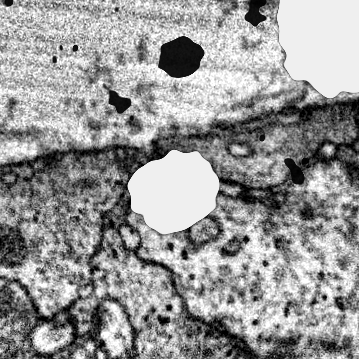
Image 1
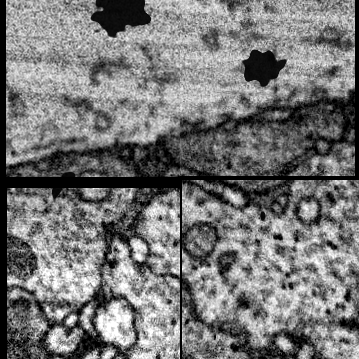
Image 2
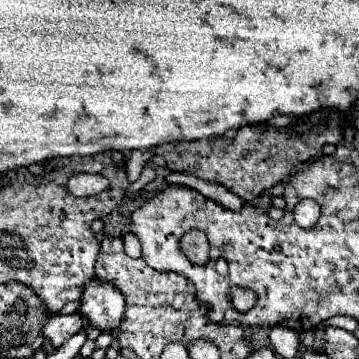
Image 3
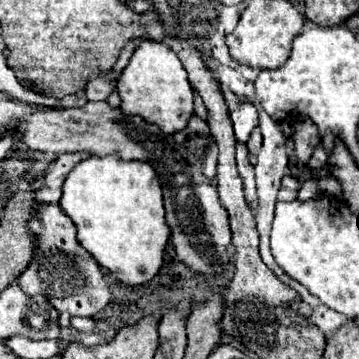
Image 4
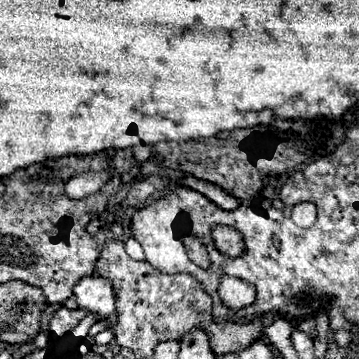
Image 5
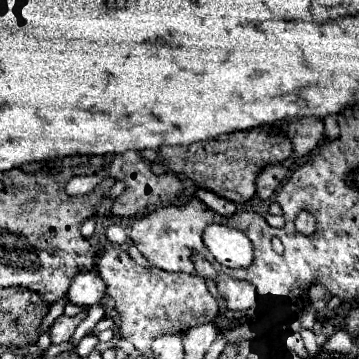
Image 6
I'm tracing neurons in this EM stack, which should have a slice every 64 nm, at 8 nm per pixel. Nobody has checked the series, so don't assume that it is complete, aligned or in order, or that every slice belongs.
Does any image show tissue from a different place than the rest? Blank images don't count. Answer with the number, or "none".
4

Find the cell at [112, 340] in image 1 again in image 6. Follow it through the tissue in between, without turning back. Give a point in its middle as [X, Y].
[89, 289]

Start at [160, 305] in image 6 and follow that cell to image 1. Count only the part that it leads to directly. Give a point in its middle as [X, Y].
[165, 340]

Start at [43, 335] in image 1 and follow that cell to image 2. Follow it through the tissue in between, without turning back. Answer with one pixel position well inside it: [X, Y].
[58, 342]

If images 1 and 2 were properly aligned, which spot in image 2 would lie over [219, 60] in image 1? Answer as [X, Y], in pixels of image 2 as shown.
[212, 55]

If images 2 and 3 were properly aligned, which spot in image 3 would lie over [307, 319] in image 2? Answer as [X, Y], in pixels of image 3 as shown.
[305, 319]

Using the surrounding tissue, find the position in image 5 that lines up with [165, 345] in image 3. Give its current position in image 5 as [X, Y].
[161, 348]

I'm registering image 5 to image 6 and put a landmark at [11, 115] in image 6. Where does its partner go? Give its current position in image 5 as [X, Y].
[11, 113]

